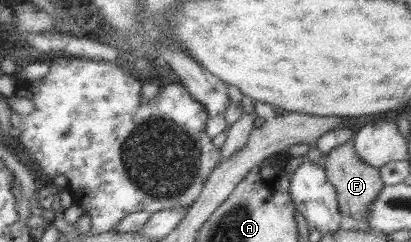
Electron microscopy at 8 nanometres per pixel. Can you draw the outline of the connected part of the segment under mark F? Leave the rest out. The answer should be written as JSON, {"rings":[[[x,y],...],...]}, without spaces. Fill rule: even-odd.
{"rings":[[[353,140],[335,146],[335,149],[325,156],[323,169],[326,180],[333,185],[335,190],[341,216],[347,216],[364,224],[364,218],[367,218],[367,208],[371,208],[371,202],[375,202],[383,186],[379,170],[359,160],[359,156],[353,150]]]}

